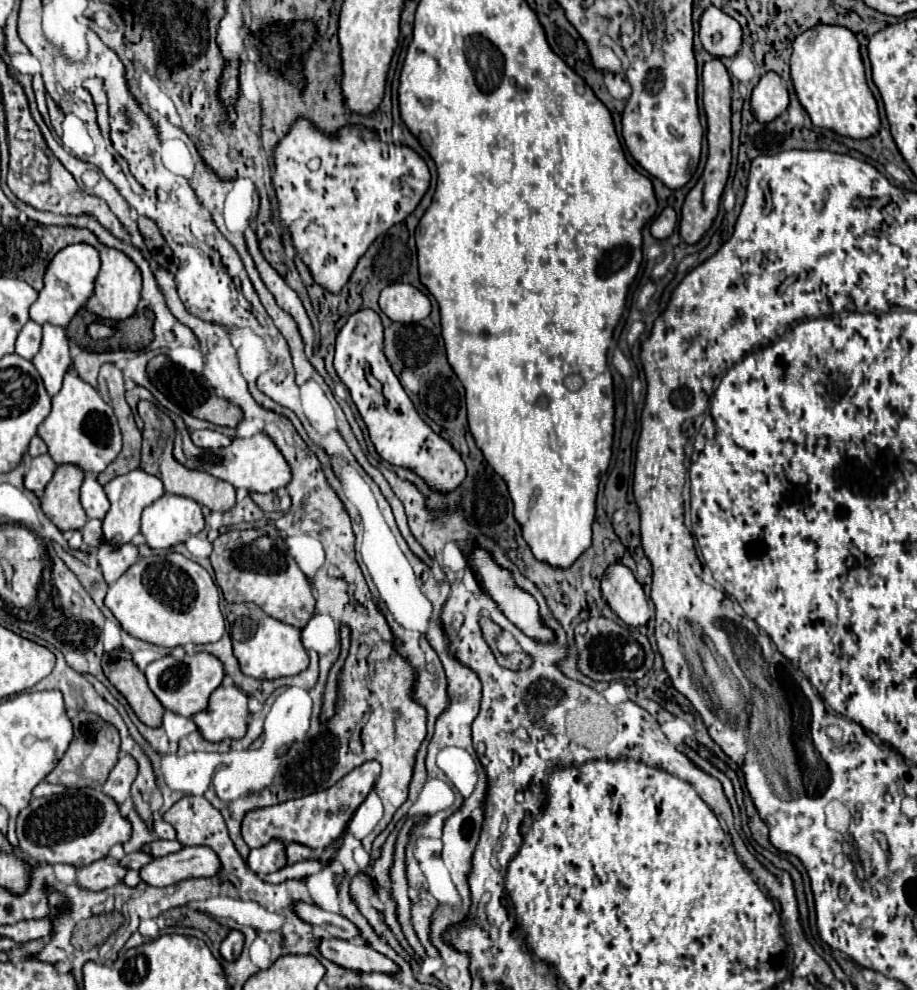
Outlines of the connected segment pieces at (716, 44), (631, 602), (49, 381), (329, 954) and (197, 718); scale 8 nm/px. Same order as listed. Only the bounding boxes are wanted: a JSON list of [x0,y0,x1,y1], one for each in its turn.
[[700,7,742,57],[602,565,648,627],[32,323,70,395],[320,939,398,973],[192,687,250,741]]

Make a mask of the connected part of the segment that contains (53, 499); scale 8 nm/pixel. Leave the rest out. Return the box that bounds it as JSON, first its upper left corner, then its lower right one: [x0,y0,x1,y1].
[40,465,86,531]

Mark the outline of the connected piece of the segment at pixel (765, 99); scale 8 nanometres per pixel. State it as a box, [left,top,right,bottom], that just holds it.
[750,71,788,123]

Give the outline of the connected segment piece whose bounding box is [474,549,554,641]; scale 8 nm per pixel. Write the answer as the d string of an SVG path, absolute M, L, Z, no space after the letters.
M476 549L476 551L474 551L474 563L476 563L478 577L482 579L484 587L488 589L488 593L492 595L492 599L498 603L498 607L504 611L504 615L506 615L516 627L520 627L526 635L530 635L530 637L534 637L534 639L538 639L538 641L552 641L552 639L554 639L554 637L552 637L552 631L546 629L546 627L540 623L538 605L536 605L536 601L532 599L532 595L526 593L526 591L522 591L522 589L518 589L518 587L514 585L514 579L512 579L512 575L510 575L508 571L504 571L502 567L498 567L498 565L490 559L490 555L484 553L482 549Z

